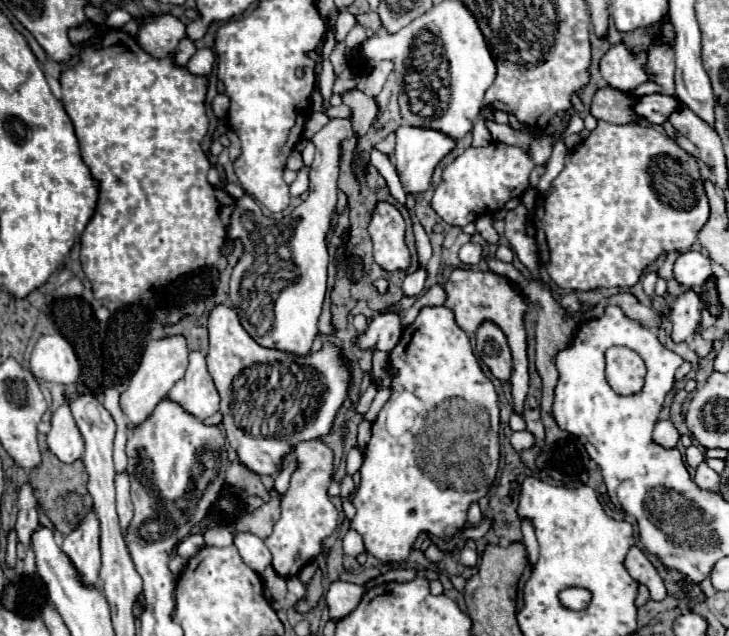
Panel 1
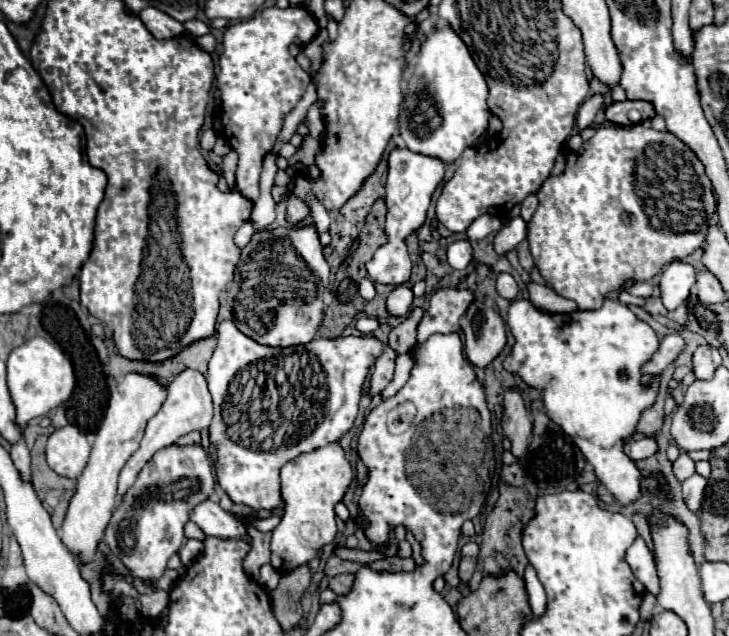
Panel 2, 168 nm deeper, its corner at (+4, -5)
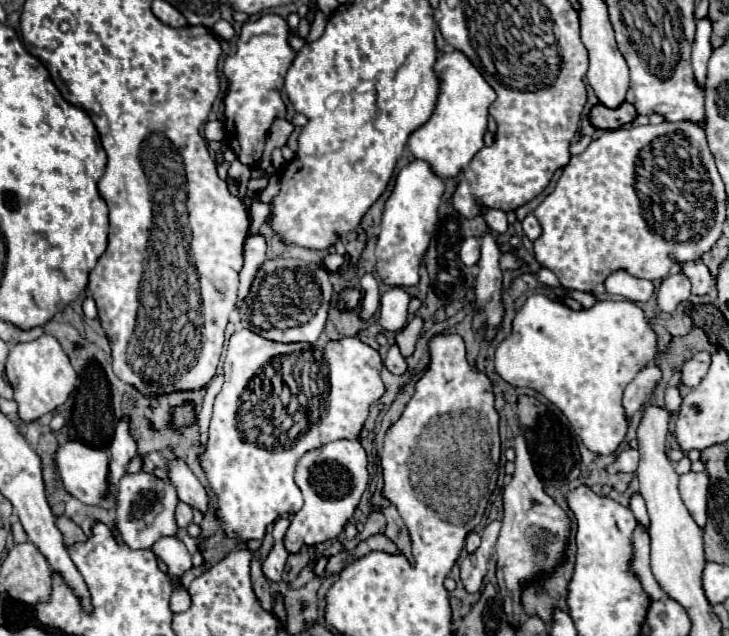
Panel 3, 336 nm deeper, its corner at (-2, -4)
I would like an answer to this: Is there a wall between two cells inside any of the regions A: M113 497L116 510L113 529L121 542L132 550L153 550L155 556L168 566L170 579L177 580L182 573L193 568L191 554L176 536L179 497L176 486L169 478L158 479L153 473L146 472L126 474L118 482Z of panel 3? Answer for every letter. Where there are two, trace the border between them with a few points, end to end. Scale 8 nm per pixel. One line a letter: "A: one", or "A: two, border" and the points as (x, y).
A: two, border (176, 537), (162, 536), (152, 546), (153, 549)

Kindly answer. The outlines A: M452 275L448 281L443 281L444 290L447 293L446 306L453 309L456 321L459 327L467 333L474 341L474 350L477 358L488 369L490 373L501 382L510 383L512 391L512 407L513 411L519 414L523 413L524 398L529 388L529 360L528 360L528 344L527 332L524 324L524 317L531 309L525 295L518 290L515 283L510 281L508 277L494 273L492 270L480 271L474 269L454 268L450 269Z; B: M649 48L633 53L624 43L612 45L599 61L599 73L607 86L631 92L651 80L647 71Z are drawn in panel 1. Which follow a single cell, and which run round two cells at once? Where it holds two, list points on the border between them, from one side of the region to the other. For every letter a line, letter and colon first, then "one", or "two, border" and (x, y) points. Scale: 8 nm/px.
A: two, border (473, 338), (477, 329), (486, 320), (493, 322), (501, 330), (512, 363), (509, 381)
B: one

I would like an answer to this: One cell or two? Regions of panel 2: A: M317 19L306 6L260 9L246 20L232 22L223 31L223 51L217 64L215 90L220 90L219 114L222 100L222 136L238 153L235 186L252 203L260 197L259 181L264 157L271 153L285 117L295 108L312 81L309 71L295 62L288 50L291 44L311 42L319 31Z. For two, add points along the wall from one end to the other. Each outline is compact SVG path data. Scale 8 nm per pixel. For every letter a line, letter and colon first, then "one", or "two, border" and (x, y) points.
A: one

